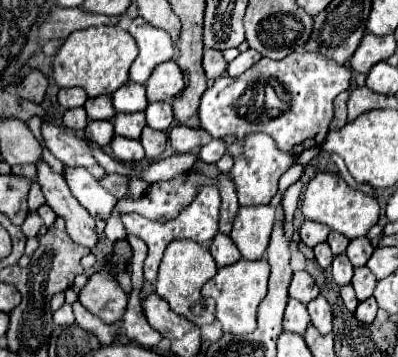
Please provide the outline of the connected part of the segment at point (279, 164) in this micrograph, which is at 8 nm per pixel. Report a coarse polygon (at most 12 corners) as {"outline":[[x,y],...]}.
{"outline":[[248,134],[230,170],[240,206],[268,204],[294,156]]}

